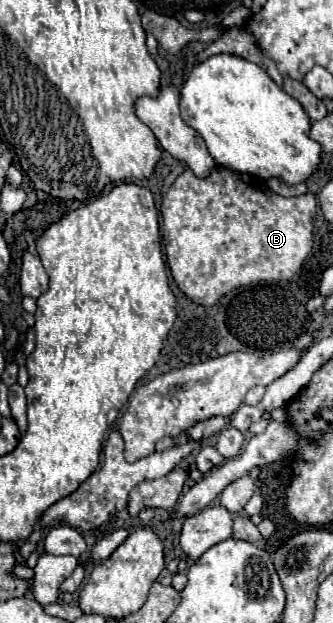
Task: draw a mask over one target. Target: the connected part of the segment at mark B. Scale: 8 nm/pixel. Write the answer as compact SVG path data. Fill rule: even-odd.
M214 168L210 178L202 180L202 178L196 178L190 170L184 170L176 182L170 186L168 194L162 198L162 206L160 206L160 214L162 214L162 242L164 242L164 250L166 250L166 258L168 258L168 266L170 266L170 260L172 260L172 278L174 282L178 284L178 288L196 304L202 304L202 306L212 306L216 304L224 294L228 294L230 290L234 288L240 288L240 286L252 286L252 284L258 284L258 282L272 282L272 280L288 280L290 276L294 276L300 266L304 264L306 256L310 254L312 250L312 220L314 220L314 214L316 214L316 198L314 194L304 194L304 196L296 196L296 198L284 198L284 196L278 196L274 194L260 178L254 178L254 176L246 176L246 174L240 174L240 172L234 172L234 170L228 170L228 168Z

